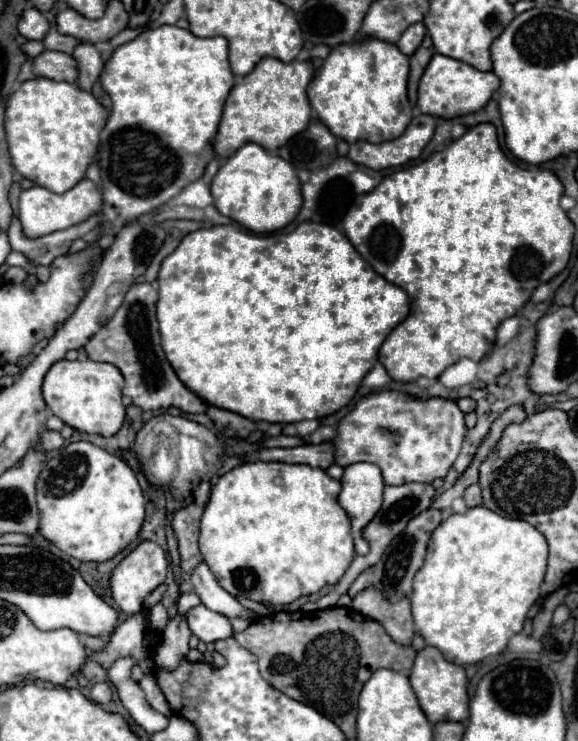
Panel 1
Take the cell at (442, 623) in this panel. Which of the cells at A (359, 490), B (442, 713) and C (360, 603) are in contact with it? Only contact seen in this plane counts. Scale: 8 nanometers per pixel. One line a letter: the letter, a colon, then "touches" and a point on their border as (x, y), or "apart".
A: apart
B: touches (444, 656)
C: touches (412, 614)

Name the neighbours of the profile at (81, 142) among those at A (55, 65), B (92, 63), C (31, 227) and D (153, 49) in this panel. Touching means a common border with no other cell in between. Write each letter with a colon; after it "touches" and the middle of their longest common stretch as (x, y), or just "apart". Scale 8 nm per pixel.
A: touches (55, 79)
B: touches (81, 89)
C: touches (62, 192)
D: touches (100, 132)

